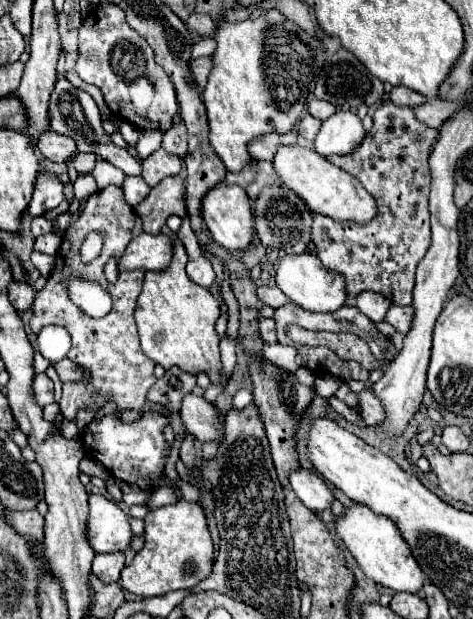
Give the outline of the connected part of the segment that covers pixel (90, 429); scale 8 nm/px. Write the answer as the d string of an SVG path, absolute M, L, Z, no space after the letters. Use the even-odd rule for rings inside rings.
M145 412L137 422L123 424L117 414L107 414L101 418L101 422L91 422L83 434L83 446L85 452L91 454L99 464L103 464L115 478L137 484L143 490L153 490L159 486L165 470L165 438L161 434L163 426L167 424L167 418L157 412Z

